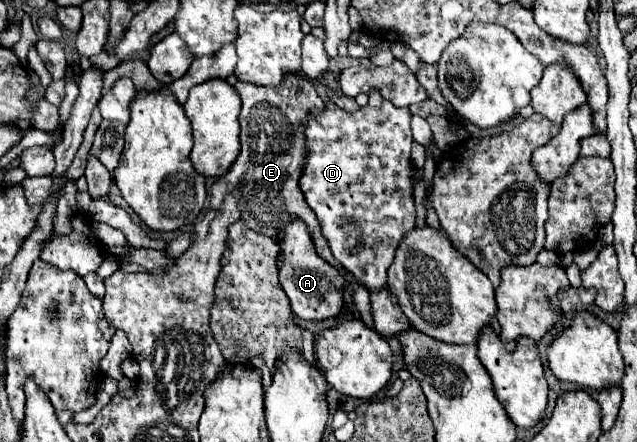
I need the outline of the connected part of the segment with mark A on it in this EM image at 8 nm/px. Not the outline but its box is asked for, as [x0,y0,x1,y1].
[277,219,345,321]

